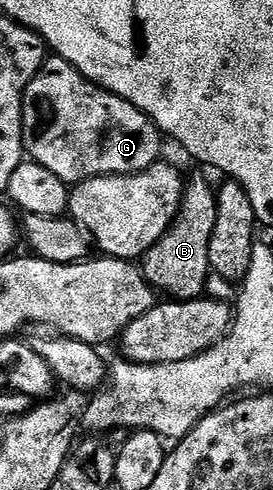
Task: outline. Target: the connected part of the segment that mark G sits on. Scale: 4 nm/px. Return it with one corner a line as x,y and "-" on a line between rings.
47,59
46,64
32,78
22,99
22,146
31,161
56,174
67,186
93,176
115,176
148,170
159,163
164,137
150,119
132,102
85,80
66,60

